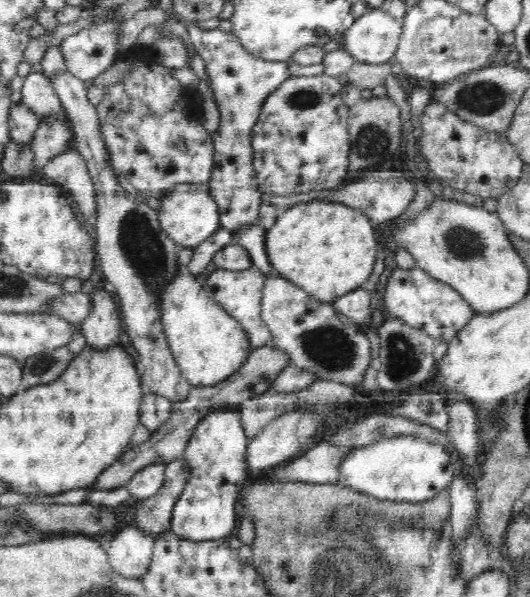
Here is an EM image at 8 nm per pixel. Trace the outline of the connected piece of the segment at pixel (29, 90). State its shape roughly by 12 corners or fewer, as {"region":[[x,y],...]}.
{"region":[[25,77],[22,99],[40,117],[66,117],[52,80]]}

